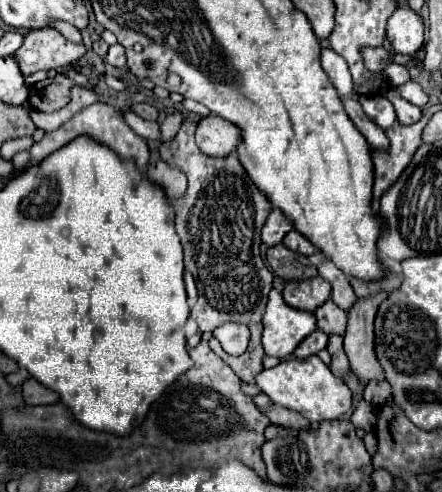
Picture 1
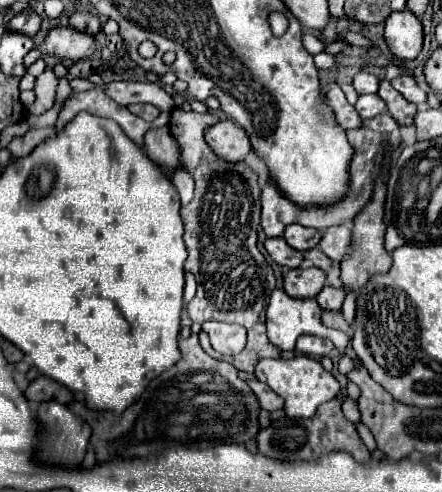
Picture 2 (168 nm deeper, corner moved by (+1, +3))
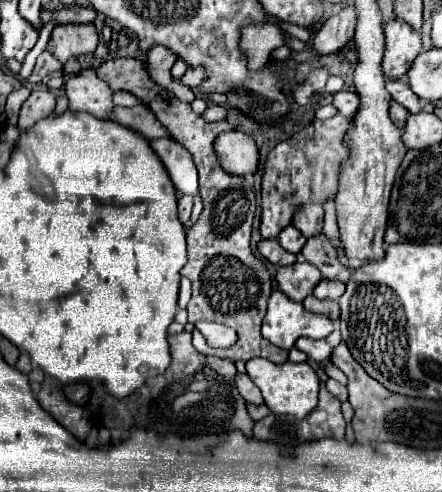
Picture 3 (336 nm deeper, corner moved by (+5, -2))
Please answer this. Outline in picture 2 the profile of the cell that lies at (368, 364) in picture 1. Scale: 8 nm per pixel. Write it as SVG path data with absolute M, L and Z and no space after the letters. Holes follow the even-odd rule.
M387 172L381 174L375 186L375 194L371 202L355 216L353 224L353 250L351 254L341 262L341 282L345 292L361 294L365 284L373 278L373 274L385 274L391 268L391 254L383 248L383 234L385 234L385 222L383 222L383 204L385 204L385 178Z

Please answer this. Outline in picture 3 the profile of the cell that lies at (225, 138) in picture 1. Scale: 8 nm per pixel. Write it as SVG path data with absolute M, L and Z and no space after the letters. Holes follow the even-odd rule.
M241 131L221 133L215 141L215 151L221 167L233 175L247 177L257 171L259 165L257 145L249 135Z

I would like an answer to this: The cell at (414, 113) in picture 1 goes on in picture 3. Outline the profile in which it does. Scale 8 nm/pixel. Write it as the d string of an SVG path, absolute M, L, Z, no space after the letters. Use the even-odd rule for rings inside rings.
M391 101L391 107L389 107L389 117L391 117L391 121L393 121L399 129L403 129L403 127L405 127L407 115L409 115L409 111L407 111L403 105L397 105L395 101Z

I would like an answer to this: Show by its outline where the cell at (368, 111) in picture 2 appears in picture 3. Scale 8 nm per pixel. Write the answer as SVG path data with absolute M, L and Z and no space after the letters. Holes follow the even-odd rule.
M343 89L333 95L333 105L335 105L337 113L341 113L343 117L353 117L359 107L359 97L357 97L357 93Z

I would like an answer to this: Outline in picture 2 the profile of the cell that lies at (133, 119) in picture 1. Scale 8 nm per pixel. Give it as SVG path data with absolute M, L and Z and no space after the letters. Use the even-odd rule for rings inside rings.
M167 126L147 130L147 134L145 134L145 152L153 162L163 164L169 170L175 170L175 168L181 166L179 164L179 146L173 140Z

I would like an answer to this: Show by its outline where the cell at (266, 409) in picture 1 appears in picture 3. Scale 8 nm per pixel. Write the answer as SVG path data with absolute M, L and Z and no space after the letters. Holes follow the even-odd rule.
M237 373L235 375L235 385L241 393L241 397L249 403L255 403L255 405L261 405L263 403L263 397L261 397L261 391L257 389L257 385L249 379L247 373Z

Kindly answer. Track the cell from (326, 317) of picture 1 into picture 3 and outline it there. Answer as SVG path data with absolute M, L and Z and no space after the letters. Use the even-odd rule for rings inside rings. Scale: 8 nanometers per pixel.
M325 277L319 281L319 285L313 289L313 295L317 297L317 299L333 299L333 301L337 301L341 295L343 295L343 291L345 291L345 283L343 281L339 281L339 279L335 279L335 281L327 281Z

